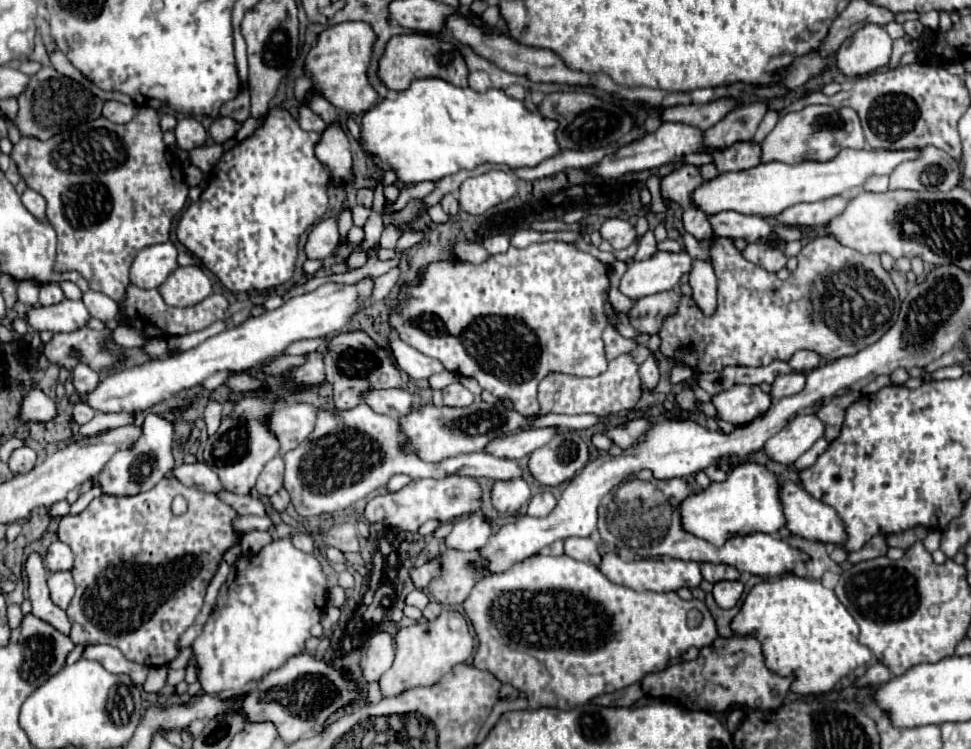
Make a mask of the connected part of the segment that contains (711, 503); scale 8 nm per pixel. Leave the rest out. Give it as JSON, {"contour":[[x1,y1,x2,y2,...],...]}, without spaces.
{"contour":[[756,462,736,466,728,474,728,480,718,484,712,482,710,488,694,492,692,498,682,502,682,526,690,534,708,540,714,546,722,546,728,540,726,534,778,532,782,526,786,526,780,500,780,476]]}

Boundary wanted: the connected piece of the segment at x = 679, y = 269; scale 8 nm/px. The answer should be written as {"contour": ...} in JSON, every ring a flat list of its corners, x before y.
{"contour":[[658,252,650,260,626,260,628,270,622,276,620,290,630,298,642,298,666,290,674,290,680,278,690,274,692,258,688,252]]}

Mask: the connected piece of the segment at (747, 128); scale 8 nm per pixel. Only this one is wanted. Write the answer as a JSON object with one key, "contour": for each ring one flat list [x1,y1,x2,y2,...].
{"contour":[[752,102,728,112,718,124,702,132,706,150,724,150,736,142,748,142,754,136,766,110,768,108,764,102]]}

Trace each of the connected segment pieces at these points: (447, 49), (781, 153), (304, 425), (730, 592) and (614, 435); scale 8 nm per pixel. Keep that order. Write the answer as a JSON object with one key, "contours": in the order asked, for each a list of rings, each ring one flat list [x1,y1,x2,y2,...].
{"contours":[[[408,34,408,36,394,36,390,38,384,56,380,60,378,74,382,82,390,90,406,90,412,82,412,56,414,56,414,78,442,78,454,86,468,86,468,68,458,52,458,48,450,42,438,40,432,34]],[[806,106,800,112,790,112,782,116,774,130,762,140,762,162,784,162,784,164,800,164,802,160,828,162,836,158,842,148,862,150,866,148,864,132,856,112,852,108,832,108,832,106]],[[288,404,270,414,270,428,280,438,280,454,300,446,314,430,318,408,314,404]],[[716,582,714,584,714,600,720,608,734,608,742,596,742,590,744,590,744,584,742,582]],[[636,418,632,422,626,422,622,426,610,428,606,434,614,440,616,446,620,446,622,450,628,450,632,446,636,446,640,442,640,438,652,428,652,422,646,418]]]}

